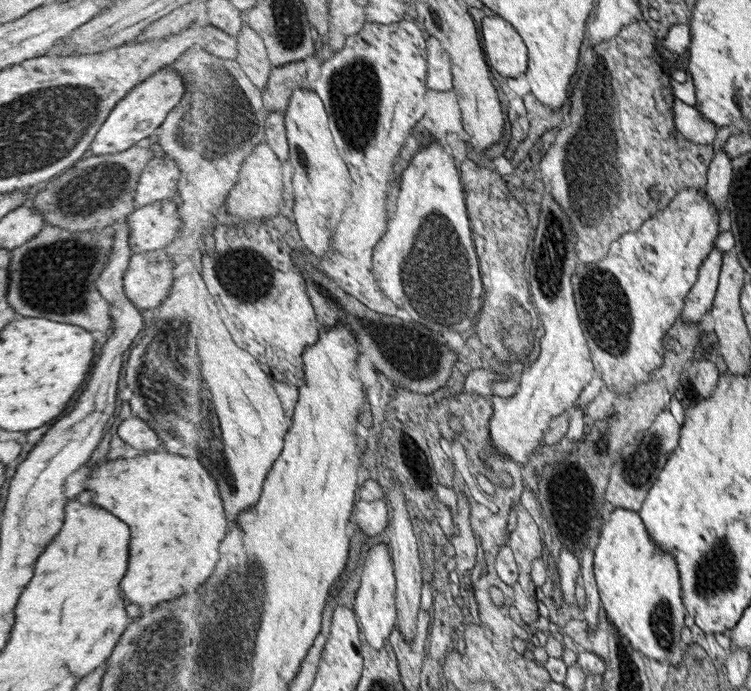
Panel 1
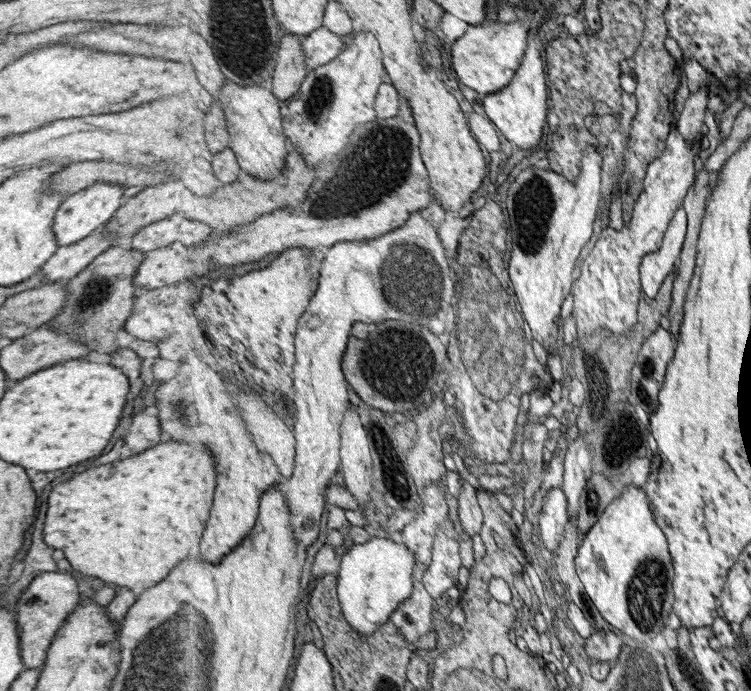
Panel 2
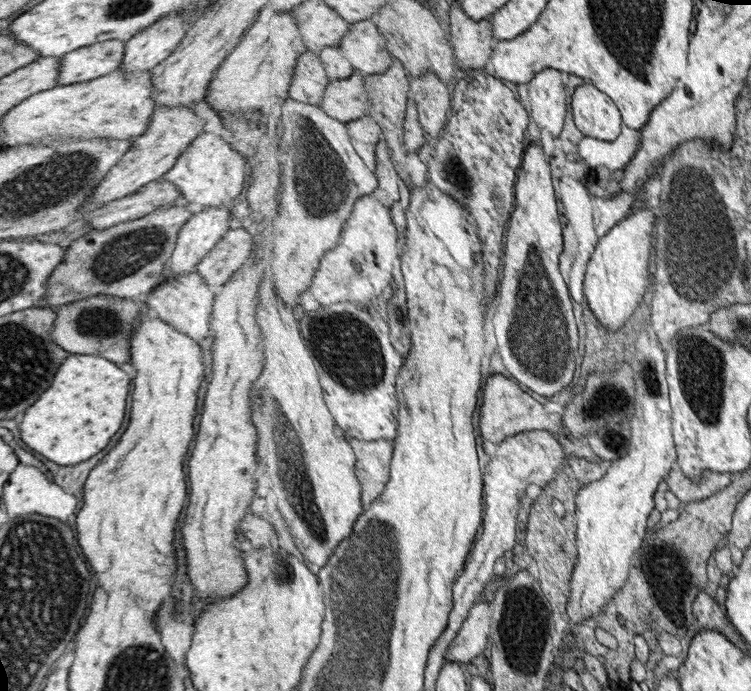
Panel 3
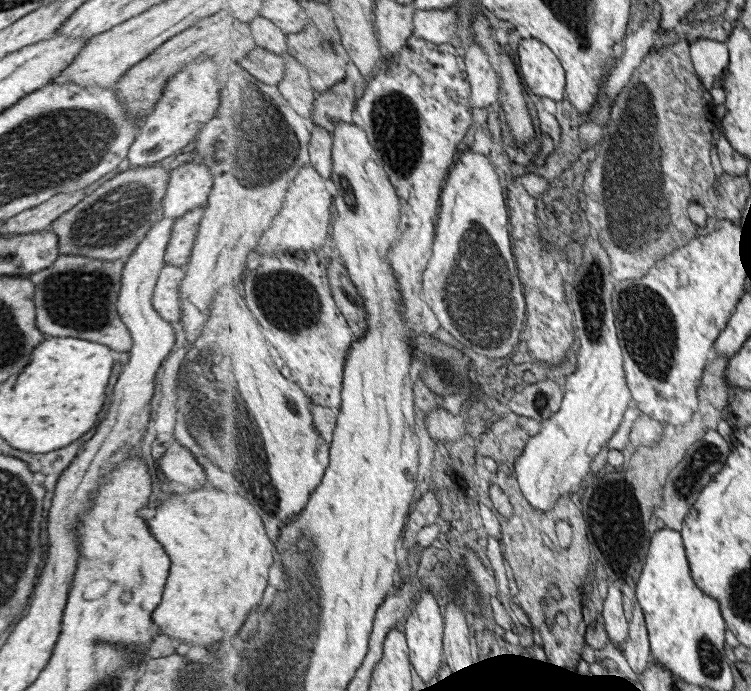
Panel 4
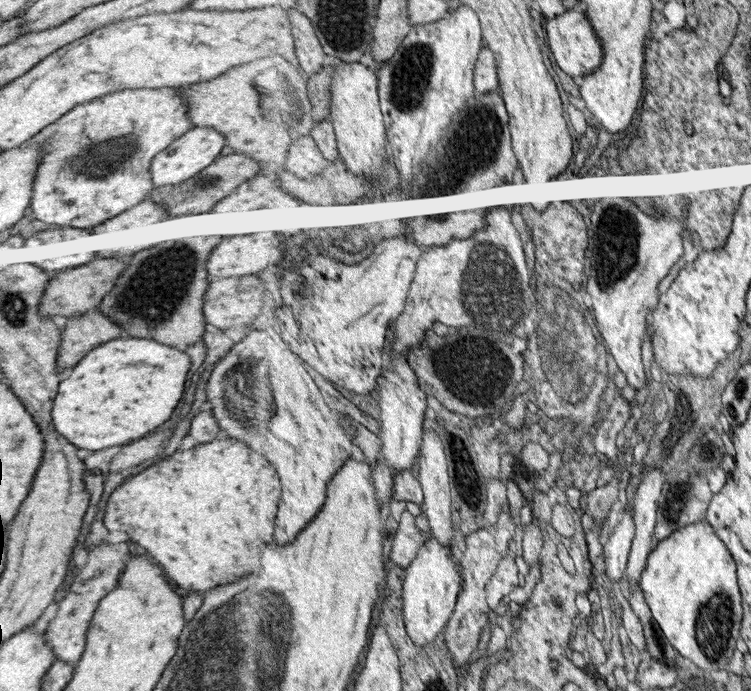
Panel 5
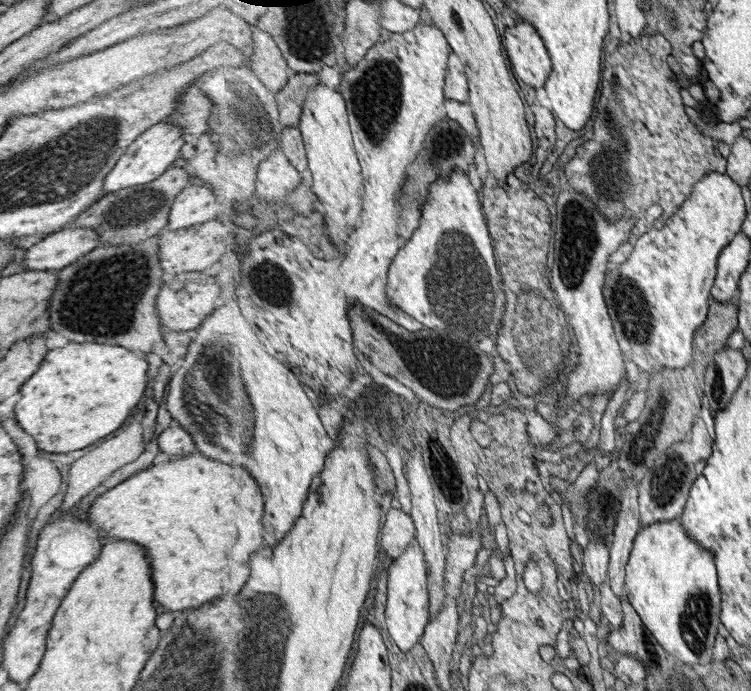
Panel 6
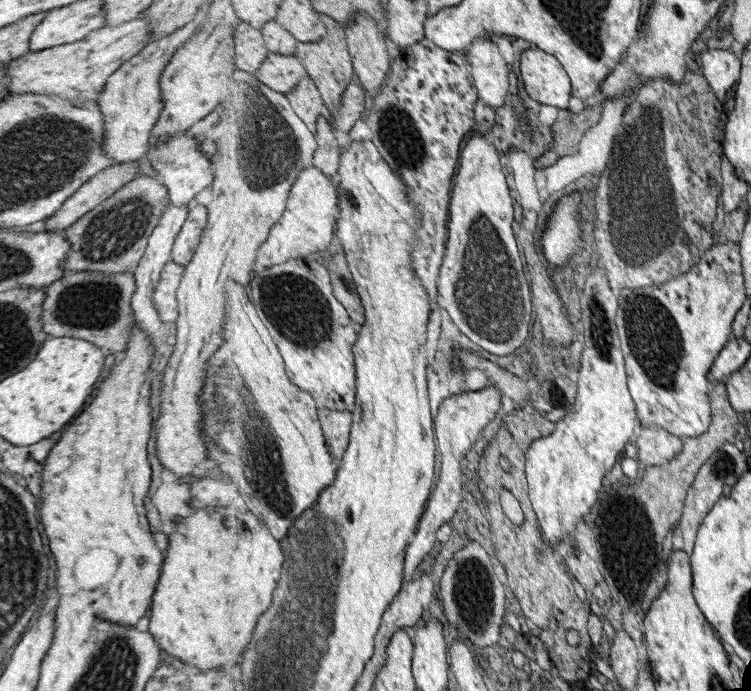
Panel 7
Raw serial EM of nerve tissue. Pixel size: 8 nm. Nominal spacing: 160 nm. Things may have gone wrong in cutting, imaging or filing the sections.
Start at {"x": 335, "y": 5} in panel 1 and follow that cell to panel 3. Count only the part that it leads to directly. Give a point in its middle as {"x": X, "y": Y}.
{"x": 474, "y": 42}

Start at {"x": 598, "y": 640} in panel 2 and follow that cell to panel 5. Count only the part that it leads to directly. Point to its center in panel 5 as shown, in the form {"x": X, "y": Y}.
{"x": 651, "y": 675}

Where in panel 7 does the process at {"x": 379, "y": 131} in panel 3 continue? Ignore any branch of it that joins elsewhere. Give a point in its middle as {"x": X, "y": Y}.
{"x": 307, "y": 101}

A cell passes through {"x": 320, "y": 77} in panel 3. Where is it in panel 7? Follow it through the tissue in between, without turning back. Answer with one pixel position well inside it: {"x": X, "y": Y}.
{"x": 252, "y": 48}

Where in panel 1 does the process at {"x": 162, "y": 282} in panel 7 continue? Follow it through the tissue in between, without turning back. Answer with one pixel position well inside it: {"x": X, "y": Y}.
{"x": 147, "y": 283}

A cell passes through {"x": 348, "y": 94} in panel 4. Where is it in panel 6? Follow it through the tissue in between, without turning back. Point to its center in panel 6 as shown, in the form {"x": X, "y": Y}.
{"x": 292, "y": 99}

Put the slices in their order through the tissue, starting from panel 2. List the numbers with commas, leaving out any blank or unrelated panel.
2, 5, 6, 1, 4, 7, 3

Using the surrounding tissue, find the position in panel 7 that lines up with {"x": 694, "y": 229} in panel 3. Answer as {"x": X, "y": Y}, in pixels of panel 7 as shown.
{"x": 649, "y": 202}

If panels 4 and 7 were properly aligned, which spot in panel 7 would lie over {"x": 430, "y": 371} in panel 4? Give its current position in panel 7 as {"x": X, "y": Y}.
{"x": 432, "y": 361}

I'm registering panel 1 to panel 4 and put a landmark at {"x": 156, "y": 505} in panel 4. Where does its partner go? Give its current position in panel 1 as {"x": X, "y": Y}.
{"x": 119, "y": 485}

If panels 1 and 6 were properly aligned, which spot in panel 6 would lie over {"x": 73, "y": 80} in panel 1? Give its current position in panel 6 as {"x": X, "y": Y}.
{"x": 91, "y": 107}

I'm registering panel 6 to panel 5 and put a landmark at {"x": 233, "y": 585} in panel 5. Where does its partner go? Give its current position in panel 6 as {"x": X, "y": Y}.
{"x": 209, "y": 587}

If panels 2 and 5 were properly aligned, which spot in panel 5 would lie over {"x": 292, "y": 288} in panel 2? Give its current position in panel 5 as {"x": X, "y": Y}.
{"x": 375, "y": 282}

